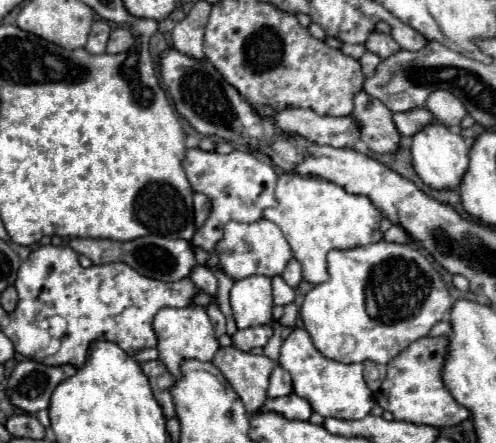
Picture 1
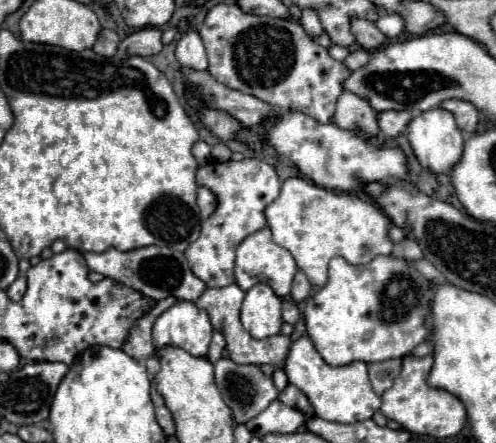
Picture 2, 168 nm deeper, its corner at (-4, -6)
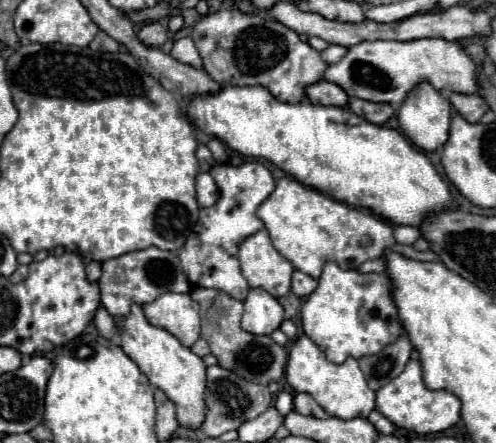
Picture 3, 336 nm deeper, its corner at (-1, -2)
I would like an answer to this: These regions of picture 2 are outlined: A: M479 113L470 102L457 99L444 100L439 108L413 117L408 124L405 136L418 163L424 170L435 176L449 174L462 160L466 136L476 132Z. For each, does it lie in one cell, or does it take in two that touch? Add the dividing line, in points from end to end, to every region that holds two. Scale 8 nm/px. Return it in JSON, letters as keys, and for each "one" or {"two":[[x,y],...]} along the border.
{"A":{"two":[[439,108],[445,109],[452,116],[455,124],[465,134]]}}

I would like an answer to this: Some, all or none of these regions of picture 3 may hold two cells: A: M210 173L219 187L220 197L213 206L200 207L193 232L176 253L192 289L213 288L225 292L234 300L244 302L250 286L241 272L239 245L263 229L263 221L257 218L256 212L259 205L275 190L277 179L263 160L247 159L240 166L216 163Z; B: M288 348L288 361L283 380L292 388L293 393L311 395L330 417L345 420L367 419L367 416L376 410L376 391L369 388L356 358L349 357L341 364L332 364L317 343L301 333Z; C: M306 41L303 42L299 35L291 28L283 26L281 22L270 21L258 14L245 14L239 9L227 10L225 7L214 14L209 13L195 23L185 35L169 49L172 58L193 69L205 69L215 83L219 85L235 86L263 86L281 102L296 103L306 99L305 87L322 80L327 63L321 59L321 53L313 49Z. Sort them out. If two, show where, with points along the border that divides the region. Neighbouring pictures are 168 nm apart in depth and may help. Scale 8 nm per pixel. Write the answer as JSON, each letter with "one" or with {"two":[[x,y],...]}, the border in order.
{"A":"one","B":"one","C":{"two":[[187,35],[200,55],[203,68]]}}

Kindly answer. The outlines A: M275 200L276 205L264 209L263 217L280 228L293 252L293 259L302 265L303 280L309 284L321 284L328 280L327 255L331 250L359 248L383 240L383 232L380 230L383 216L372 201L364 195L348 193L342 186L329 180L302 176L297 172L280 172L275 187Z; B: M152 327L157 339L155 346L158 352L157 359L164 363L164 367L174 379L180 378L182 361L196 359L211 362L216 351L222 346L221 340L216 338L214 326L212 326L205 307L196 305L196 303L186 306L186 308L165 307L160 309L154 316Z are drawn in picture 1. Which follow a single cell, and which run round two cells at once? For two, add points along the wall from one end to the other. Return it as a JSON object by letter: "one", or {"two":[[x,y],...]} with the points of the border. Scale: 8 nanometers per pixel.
{"A":"one","B":"one"}

